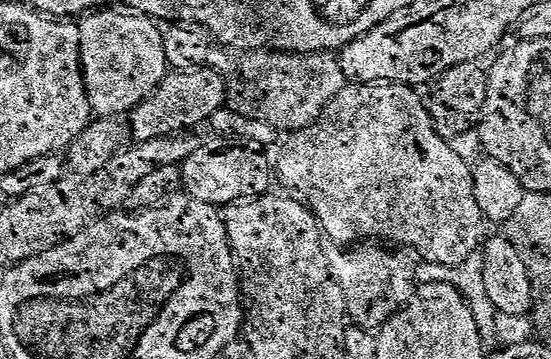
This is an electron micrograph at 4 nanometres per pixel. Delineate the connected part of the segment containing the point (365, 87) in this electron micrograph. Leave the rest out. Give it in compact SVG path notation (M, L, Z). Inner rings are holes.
M350 81L347 87L342 87L322 108L318 111L315 119L307 121L303 127L298 127L295 131L290 131L281 136L277 146L273 148L274 171L278 174L278 179L283 183L287 192L293 193L301 202L310 208L311 213L318 219L318 226L325 238L334 243L354 243L359 241L381 241L386 245L397 245L402 249L409 249L415 256L421 257L427 264L455 265L464 261L473 251L479 250L483 242L482 223L484 216L480 205L476 205L476 193L472 185L472 167L468 162L462 160L462 155L454 151L454 147L449 143L447 136L439 128L435 127L430 120L430 115L426 112L426 104L423 96L417 95L406 83L396 83L393 81Z

